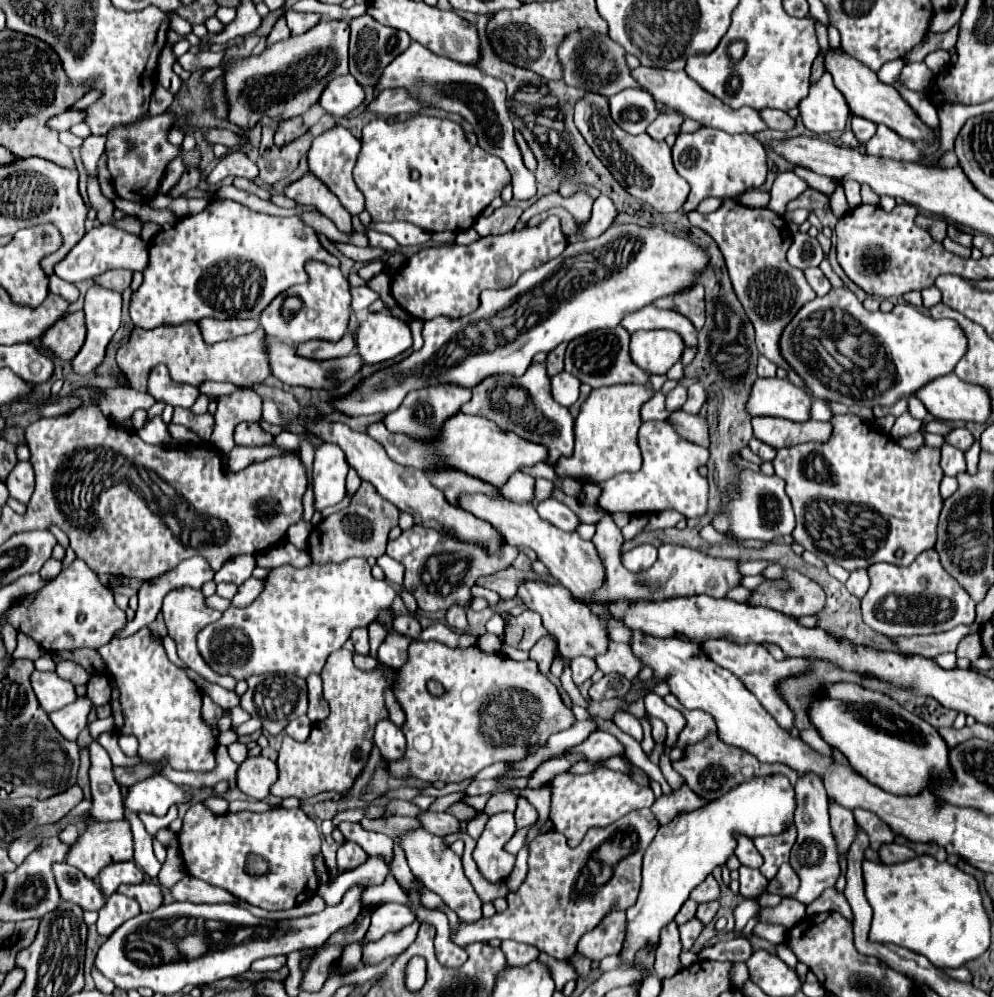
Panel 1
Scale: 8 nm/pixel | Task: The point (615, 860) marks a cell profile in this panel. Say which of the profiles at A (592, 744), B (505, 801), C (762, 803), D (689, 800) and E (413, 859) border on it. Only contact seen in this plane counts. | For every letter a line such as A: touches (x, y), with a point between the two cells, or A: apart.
A: apart
B: apart
C: touches (641, 868)
D: touches (654, 816)
E: touches (472, 921)

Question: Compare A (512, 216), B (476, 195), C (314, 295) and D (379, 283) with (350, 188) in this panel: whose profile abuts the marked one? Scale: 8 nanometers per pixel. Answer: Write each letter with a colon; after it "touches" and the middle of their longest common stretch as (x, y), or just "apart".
A: apart
B: touches (353, 176)
C: apart
D: apart

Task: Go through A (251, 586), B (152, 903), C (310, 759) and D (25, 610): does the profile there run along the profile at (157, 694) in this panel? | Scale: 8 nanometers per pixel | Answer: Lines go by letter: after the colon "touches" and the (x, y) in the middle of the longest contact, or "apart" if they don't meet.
A: apart
B: apart
C: apart
D: touches (106, 643)

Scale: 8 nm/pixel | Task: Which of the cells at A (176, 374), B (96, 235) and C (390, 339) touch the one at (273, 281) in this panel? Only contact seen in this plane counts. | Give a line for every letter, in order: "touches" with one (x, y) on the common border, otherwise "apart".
A: touches (166, 325)
B: touches (147, 258)
C: apart

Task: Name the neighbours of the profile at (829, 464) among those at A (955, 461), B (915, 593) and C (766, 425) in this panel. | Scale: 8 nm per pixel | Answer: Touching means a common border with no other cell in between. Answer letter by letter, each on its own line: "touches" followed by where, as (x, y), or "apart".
A: touches (939, 463)
B: touches (900, 565)
C: touches (811, 441)

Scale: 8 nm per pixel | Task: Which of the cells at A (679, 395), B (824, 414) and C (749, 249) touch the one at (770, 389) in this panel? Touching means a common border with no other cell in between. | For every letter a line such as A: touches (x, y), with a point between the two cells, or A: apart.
A: apart
B: touches (810, 408)
C: touches (794, 383)

